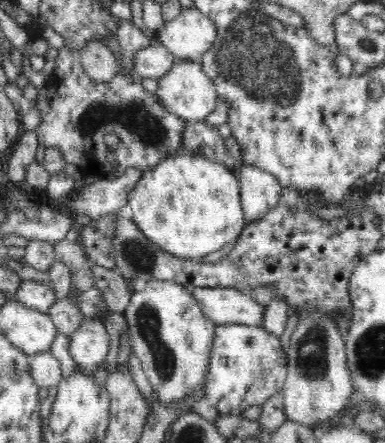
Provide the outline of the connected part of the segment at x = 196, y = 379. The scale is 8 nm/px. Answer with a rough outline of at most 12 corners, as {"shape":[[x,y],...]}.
{"shape":[[149,280],[123,314],[159,403],[204,386],[217,325]]}

